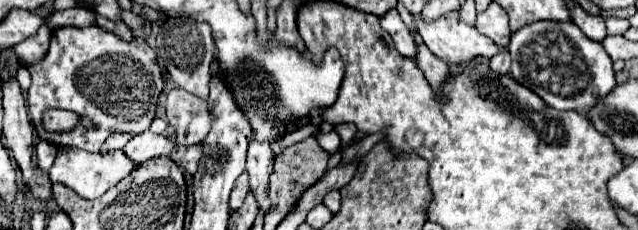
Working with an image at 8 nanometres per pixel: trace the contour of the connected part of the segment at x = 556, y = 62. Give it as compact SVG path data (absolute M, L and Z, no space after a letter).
M533 21L511 35L511 75L517 83L537 93L553 109L575 109L587 113L599 97L617 85L613 61L601 43L591 41L573 21Z

